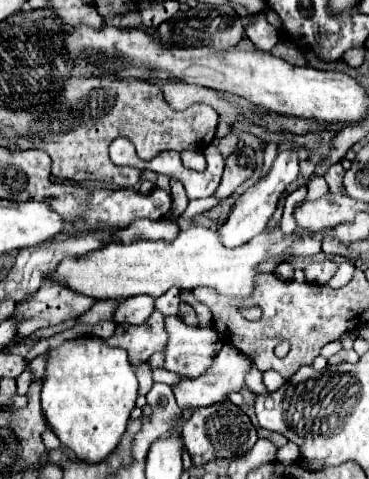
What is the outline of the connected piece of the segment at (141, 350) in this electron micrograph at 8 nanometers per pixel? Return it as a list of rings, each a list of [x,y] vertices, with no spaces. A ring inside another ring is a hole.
[[[153,312],[143,324],[117,324],[115,334],[103,340],[109,346],[119,346],[129,352],[131,366],[143,364],[151,354],[161,352],[167,346],[167,332],[163,326],[165,316]]]

